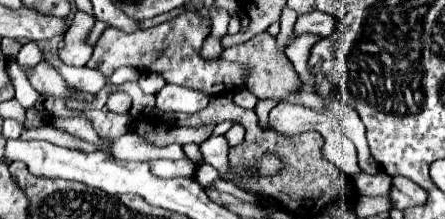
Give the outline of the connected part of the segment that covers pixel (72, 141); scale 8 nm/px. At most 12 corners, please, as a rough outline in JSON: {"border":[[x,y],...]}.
{"border":[[23,129],[21,139],[45,139],[75,151],[99,151],[97,143],[81,141],[53,129]]}

